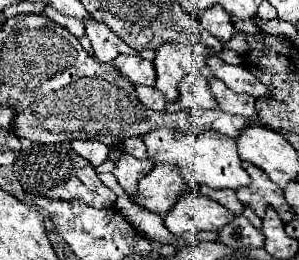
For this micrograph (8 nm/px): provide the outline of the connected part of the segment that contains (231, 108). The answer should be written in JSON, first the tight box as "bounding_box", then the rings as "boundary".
{"bounding_box":[209,77,255,117],"boundary":[[[209,77],[209,89],[213,91],[219,109],[231,115],[241,115],[241,117],[253,117],[255,115],[255,99],[249,95],[237,95],[229,91],[219,79]]]}

